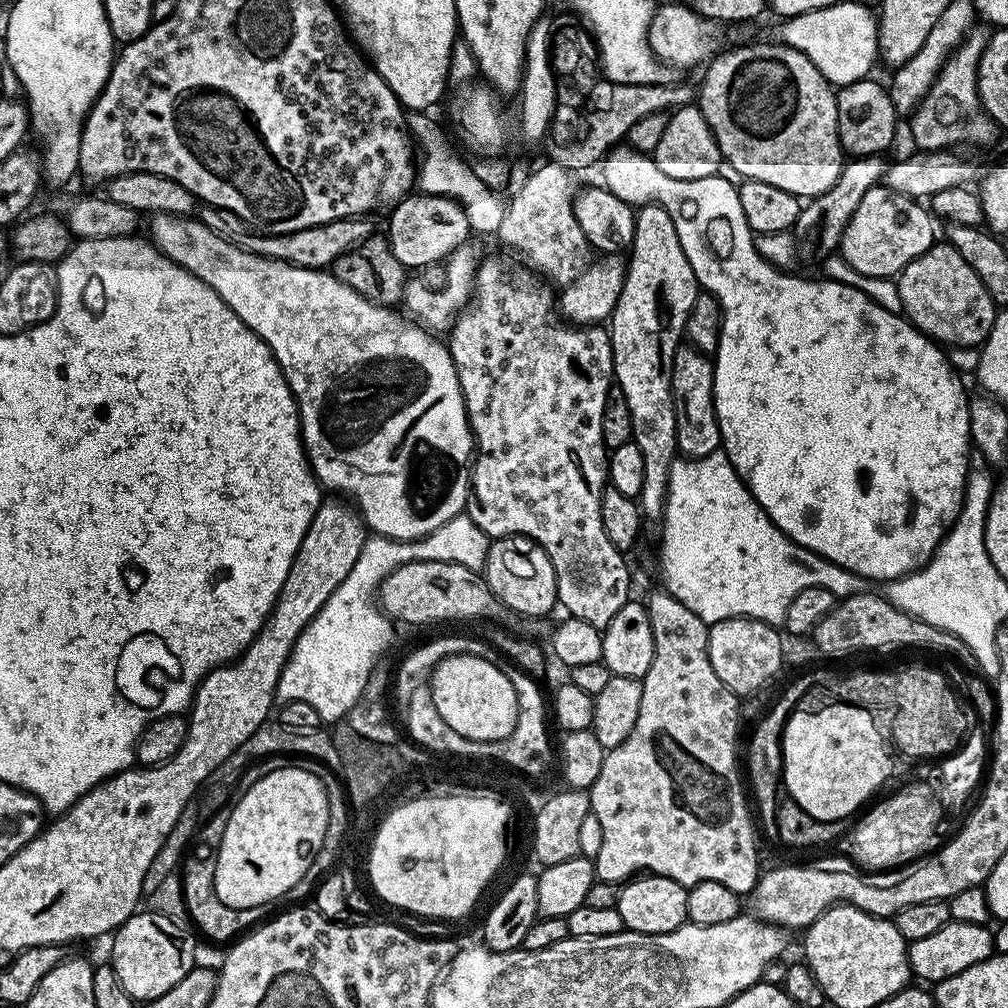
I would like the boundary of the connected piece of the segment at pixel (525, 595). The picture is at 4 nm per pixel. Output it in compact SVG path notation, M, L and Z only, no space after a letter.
M502 536L493 539L488 545L488 561L484 564L482 575L492 593L499 598L509 613L517 612L520 616L544 616L552 607L557 607L554 566L540 545L527 536Z

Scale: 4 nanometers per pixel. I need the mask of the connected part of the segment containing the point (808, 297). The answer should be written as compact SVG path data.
M616 146L612 148L602 160L602 167L603 166L603 187L609 188L615 196L622 198L622 202L633 206L658 203L662 206L662 210L666 210L666 214L670 214L670 222L674 222L674 230L678 230L678 242L682 242L682 250L686 250L686 258L690 261L690 266L694 270L697 284L700 285L703 291L709 292L715 300L720 301L720 310L722 313L720 317L720 341L714 353L714 402L716 403L716 413L718 414L722 450L728 455L730 462L734 466L734 470L740 476L740 479L748 485L748 488L752 492L752 497L759 502L764 513L769 516L794 543L800 544L804 548L809 548L811 552L816 552L822 558L826 558L830 562L842 566L847 572L852 572L865 581L881 580L881 582L887 582L889 580L896 580L900 576L908 576L910 573L923 568L924 565L928 563L929 558L936 553L936 548L939 546L940 541L943 540L945 532L951 528L952 523L956 520L956 516L960 513L961 508L963 508L964 490L968 486L968 478L970 475L970 467L968 468L968 452L970 453L970 414L968 413L968 402L970 396L969 393L964 393L964 384L960 381L959 374L952 369L951 362L944 357L945 349L941 347L937 341L933 340L931 336L926 336L917 330L911 320L905 318L901 313L891 312L882 306L878 306L878 302L874 302L869 296L862 294L862 290L858 290L854 286L846 286L842 282L827 278L807 280L804 276L792 276L796 274L788 270L775 268L773 264L762 259L756 249L756 236L753 233L752 227L746 222L746 214L742 214L739 187L730 182L726 182L726 178L722 178L717 174L715 176L707 176L706 178L694 178L693 180L675 180L674 178L670 178L670 174L665 174L663 170L658 170L656 161L651 155L638 152L631 146Z

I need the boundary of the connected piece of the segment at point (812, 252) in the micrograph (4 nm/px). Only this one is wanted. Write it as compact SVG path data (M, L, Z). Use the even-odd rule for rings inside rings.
M883 155L849 159L838 174L838 182L834 182L834 186L830 186L830 190L826 190L821 196L811 197L801 207L794 229L796 254L801 261L820 262L839 249L842 234L850 218L854 218L854 210L858 210L858 202L862 202L862 198L866 198L866 194L883 181L886 171L884 159Z

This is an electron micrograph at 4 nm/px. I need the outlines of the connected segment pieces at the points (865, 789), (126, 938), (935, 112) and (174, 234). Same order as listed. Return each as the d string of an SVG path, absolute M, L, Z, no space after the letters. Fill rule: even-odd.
M830 702L817 712L800 711L793 711L788 717L788 723L784 725L783 787L787 795L798 802L802 810L806 810L806 814L819 820L848 820L851 812L859 813L887 782L894 761L889 741L876 717L861 705Z
M140 910L131 916L121 928L116 929L112 940L112 969L118 974L118 982L126 986L137 1002L156 1000L166 994L187 972L192 971L196 960L196 944L191 931L183 932L177 921L151 910Z
M969 31L941 66L932 88L910 116L912 140L917 149L925 152L956 150L961 147L959 144L988 144L992 135L997 135L998 129L988 117L978 94L978 62L985 43L985 33Z
M157 212L151 217L151 243L158 251L163 252L178 266L190 270L206 286L210 286L270 346L292 395L296 398L296 409L300 411L300 436L304 440L304 455L307 456L313 476L316 477L321 489L339 494L347 498L357 509L361 520L375 535L389 536L392 540L421 540L426 534L438 530L442 522L450 522L450 518L461 515L470 504L470 461L474 456L474 437L472 428L468 425L468 411L464 405L464 395L458 382L458 374L454 366L454 358L450 354L447 343L439 335L433 334L420 327L415 322L409 322L399 311L392 308L382 308L372 304L362 294L350 290L331 271L323 268L303 268L297 264L287 264L281 260L271 260L253 252L239 248L214 234L199 218L192 216L171 216L165 212Z

